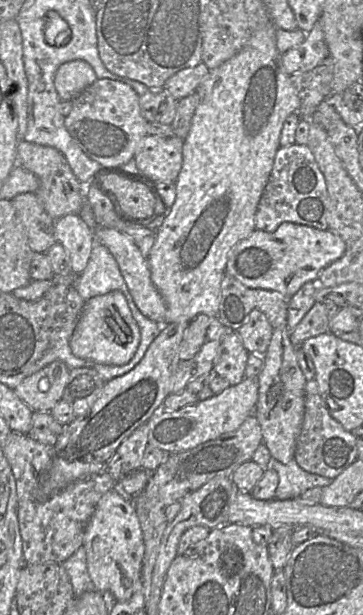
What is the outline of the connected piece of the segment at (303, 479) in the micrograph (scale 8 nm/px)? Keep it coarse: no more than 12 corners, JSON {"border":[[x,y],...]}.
{"border":[[271,457],[278,474],[275,497],[297,498],[333,479],[305,471],[295,459],[283,464]]}

